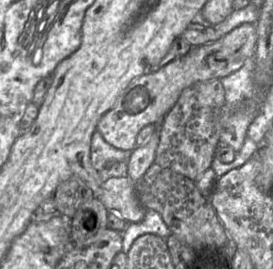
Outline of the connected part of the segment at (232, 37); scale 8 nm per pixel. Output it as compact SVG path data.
M243 23L213 43L192 47L187 54L157 71L148 71L130 82L118 95L114 106L100 118L96 130L111 146L125 151L134 150L139 131L149 124L159 128L185 88L199 81L221 79L235 72L247 58L255 56L256 44L256 24Z

